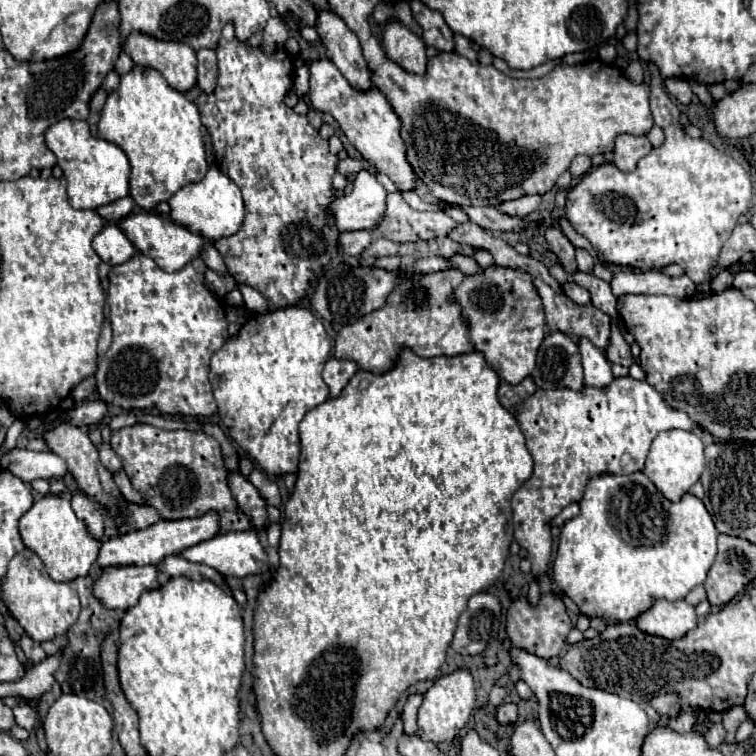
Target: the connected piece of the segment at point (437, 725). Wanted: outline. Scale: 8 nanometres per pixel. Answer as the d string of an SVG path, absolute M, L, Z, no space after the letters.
M457 669L451 675L439 677L429 691L423 695L423 703L419 707L419 737L423 741L443 743L451 741L469 721L471 711L475 707L475 681L469 669Z

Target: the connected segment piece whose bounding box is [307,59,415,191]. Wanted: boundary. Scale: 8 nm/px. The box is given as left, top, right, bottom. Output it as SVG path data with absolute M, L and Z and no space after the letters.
M317 59L307 61L309 67L309 101L311 105L321 111L335 117L351 145L367 159L373 161L379 169L379 173L385 173L391 181L399 185L399 189L409 191L415 187L415 173L411 165L405 161L405 145L401 141L401 123L397 121L397 115L393 113L391 105L387 103L385 95L379 89L367 89L359 91L355 89L343 73L331 63L329 59Z

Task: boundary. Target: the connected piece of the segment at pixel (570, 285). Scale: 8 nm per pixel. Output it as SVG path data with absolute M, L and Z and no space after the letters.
M567 281L567 283L563 283L561 287L563 287L563 293L565 293L573 303L577 303L577 305L587 305L587 303L591 301L591 299L589 299L589 291L583 289L583 287L579 287L579 285L573 283L573 281Z

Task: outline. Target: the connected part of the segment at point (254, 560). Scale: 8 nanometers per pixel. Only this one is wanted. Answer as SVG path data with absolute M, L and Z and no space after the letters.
M253 529L249 531L229 531L229 533L219 533L213 539L201 541L193 547L187 547L179 553L181 557L185 557L187 561L193 563L203 563L207 567L213 567L215 571L219 571L221 575L233 575L233 577L245 577L245 575L253 575L253 573L261 573L267 569L267 553L263 551L257 535Z

